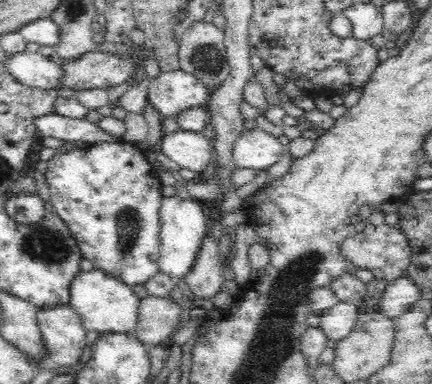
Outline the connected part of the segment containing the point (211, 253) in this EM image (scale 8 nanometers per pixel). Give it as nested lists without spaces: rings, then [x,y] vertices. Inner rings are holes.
[[[208,231],[202,240],[198,254],[195,256],[191,269],[183,278],[189,284],[196,300],[218,300],[221,294],[224,277],[219,262],[219,246]]]

